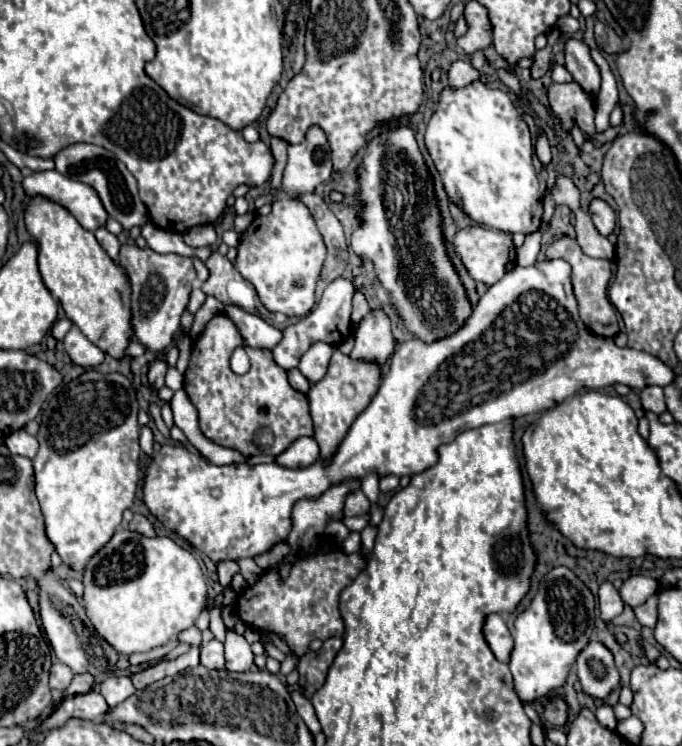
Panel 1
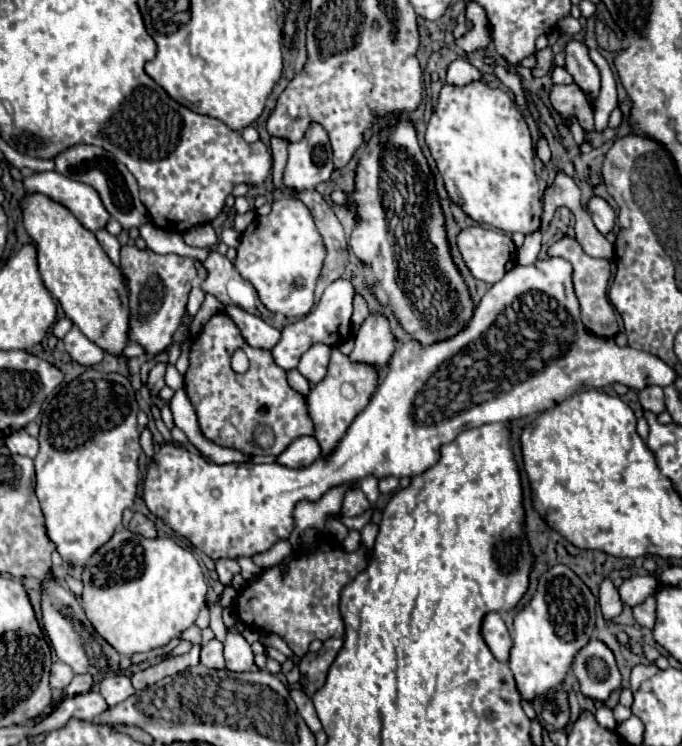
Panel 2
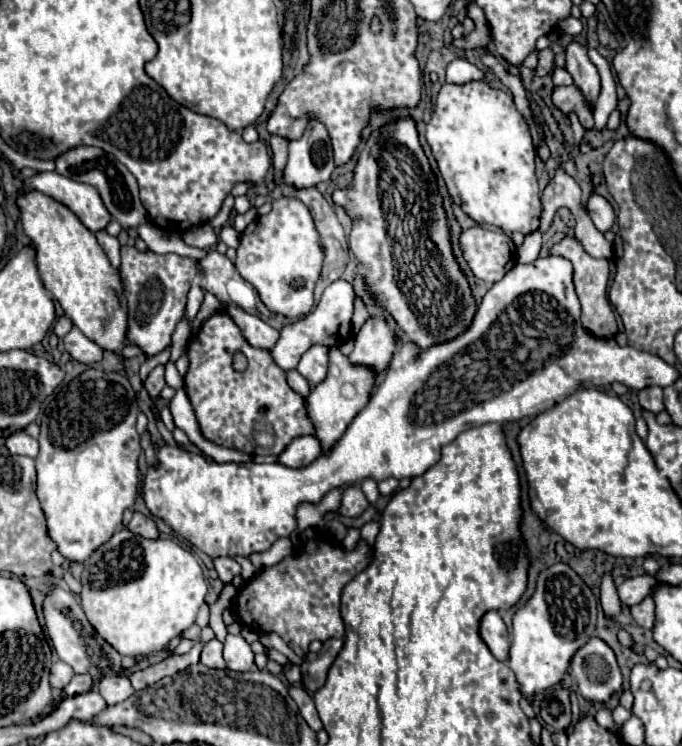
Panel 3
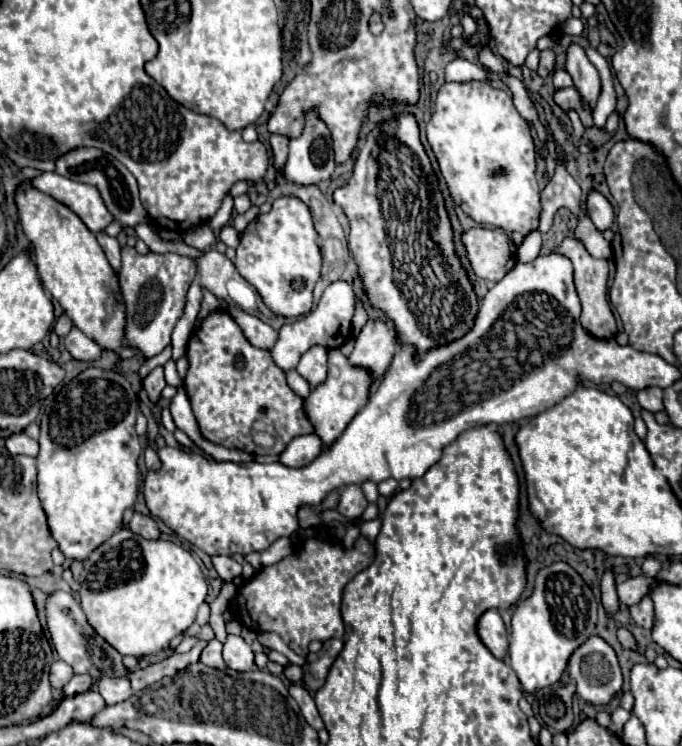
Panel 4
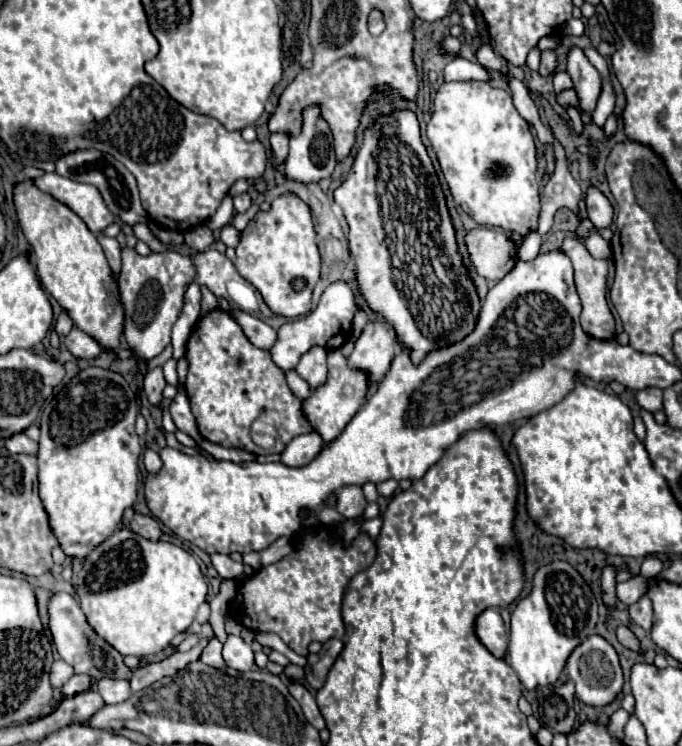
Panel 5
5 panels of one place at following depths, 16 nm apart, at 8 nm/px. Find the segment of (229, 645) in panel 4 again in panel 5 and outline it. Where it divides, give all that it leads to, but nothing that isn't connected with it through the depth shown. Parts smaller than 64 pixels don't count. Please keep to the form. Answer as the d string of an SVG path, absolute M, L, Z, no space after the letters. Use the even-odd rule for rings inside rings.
M228 636L224 644L224 662L238 672L248 672L254 668L254 652L240 636Z

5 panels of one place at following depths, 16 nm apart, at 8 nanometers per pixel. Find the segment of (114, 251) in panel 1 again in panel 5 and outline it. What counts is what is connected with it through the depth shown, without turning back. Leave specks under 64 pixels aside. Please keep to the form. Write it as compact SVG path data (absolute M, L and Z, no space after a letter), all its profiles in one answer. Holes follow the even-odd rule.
M104 234L98 236L102 248L104 248L104 254L106 254L106 260L112 268L112 278L118 282L118 276L120 276L120 246L118 246L118 240L116 238L108 238Z

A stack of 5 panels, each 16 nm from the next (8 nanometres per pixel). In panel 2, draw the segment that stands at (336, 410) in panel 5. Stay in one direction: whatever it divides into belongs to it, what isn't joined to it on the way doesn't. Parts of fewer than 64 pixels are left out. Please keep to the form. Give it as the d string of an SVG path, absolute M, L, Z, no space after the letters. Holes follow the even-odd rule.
M338 348L332 350L330 356L330 364L328 364L328 374L326 380L330 380L330 384L322 382L312 386L310 394L308 394L308 414L314 422L314 436L322 442L330 446L322 446L322 454L330 454L334 450L334 446L338 444L338 440L344 436L348 424L356 418L356 414L368 404L376 382L378 382L378 372L372 366L366 364L356 364L352 362L348 356L344 356Z

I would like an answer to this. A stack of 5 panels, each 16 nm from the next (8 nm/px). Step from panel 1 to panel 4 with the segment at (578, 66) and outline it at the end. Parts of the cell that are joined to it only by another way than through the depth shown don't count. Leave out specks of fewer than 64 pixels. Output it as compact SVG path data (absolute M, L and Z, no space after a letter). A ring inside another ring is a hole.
M576 44L568 48L566 72L572 76L574 88L580 92L584 108L588 112L592 112L594 106L596 106L596 100L600 96L600 74L590 64L590 60L584 54L584 50L580 46L576 46Z

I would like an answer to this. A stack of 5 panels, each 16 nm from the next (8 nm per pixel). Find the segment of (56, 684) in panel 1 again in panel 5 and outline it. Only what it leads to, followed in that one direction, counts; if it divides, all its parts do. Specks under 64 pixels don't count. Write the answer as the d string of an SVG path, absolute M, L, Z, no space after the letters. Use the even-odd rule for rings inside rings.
M56 660L52 664L52 670L50 670L50 682L54 688L62 688L70 676L74 676L74 668L70 664L66 664L64 660Z

